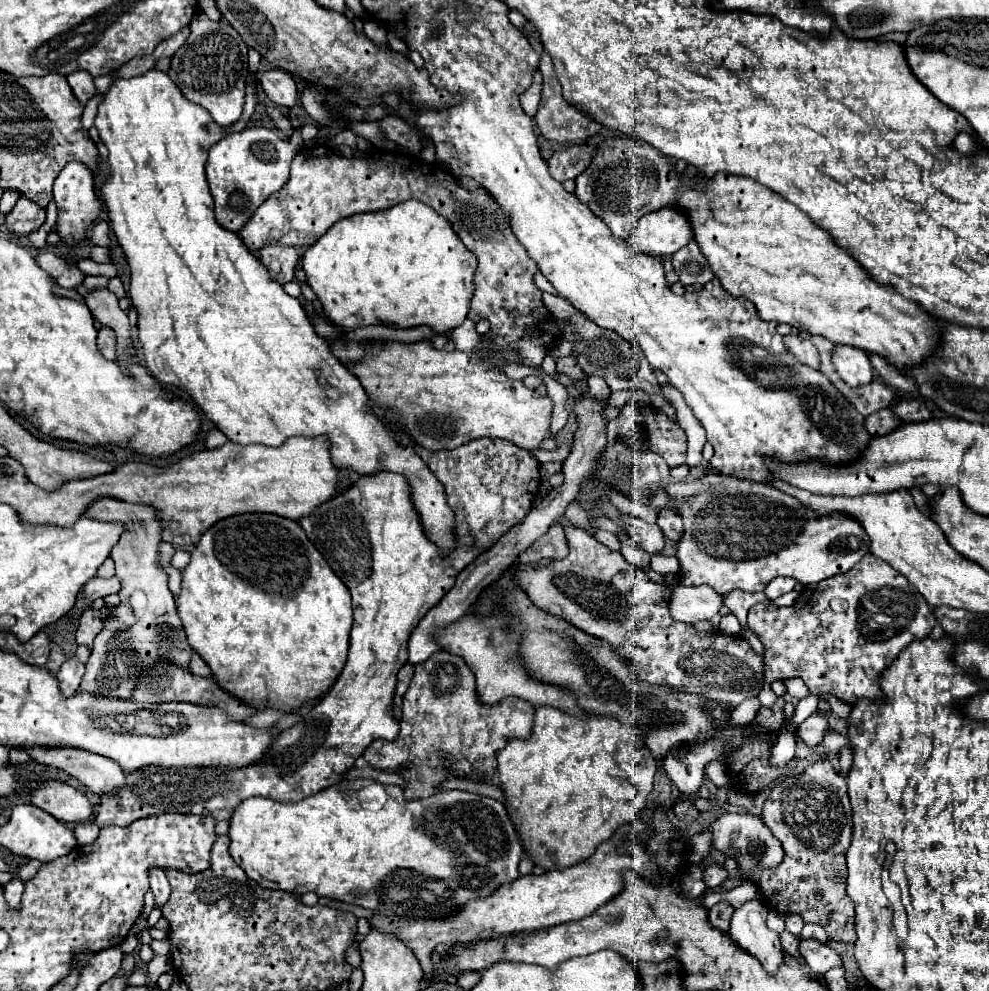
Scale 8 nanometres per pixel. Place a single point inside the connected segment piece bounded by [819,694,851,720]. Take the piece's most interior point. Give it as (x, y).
(838, 707)

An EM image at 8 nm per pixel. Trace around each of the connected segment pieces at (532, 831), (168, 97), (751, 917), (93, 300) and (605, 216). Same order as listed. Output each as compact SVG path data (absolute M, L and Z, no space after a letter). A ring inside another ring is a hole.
M539 707L535 711L535 725L533 725L533 731L531 731L531 737L529 739L515 739L515 741L509 741L501 751L497 751L495 759L499 763L497 767L497 773L499 773L499 787L501 791L505 793L505 809L507 809L507 815L511 817L511 823L515 825L515 831L519 833L519 839L523 843L523 851L529 855L529 859L533 861L533 865L537 867L543 867L545 871L557 871L557 869L567 869L567 867L573 867L577 865L579 861L585 861L589 859L595 849L607 841L619 825L627 823L627 821L635 821L639 811L645 809L645 803L647 803L647 795L651 793L653 789L653 775L657 771L657 761L653 755L649 755L649 751L645 747L641 747L643 741L639 735L635 735L635 731L623 723L617 723L617 719L613 717L603 717L603 715L593 715L593 719L577 719L573 715L565 715L563 711L559 709L553 709L553 707Z
M157 69L141 77L117 79L99 105L95 127L109 149L111 167L111 177L103 185L101 197L131 269L129 297L139 313L139 343L149 373L159 383L189 393L205 417L233 443L279 447L291 435L323 435L331 445L331 461L337 469L349 469L359 475L373 475L377 471L405 475L411 487L413 507L423 521L427 537L447 557L457 547L457 537L455 515L447 505L445 487L413 451L403 431L365 411L367 395L359 379L343 367L331 353L329 343L313 331L301 303L269 279L267 269L261 267L259 259L243 245L237 233L225 231L215 221L205 163L209 149L227 135L227 129L219 127L203 107L187 103L169 75ZM317 373L327 381L319 383Z
M753 899L753 901L743 903L741 907L735 909L735 913L733 913L733 917L731 917L729 935L731 935L731 939L733 939L743 951L747 951L749 955L757 957L765 969L777 969L777 967L783 963L783 951L781 951L779 935L777 935L775 931L767 929L767 925L765 925L767 913L769 913L769 909L767 909L759 899Z
M85 285L75 287L77 293L83 295L87 307L91 309L93 319L97 319L103 327L109 327L117 335L117 353L125 355L127 347L133 345L133 337L129 331L127 313L119 309L117 297L109 289L87 289Z
M611 137L605 141L597 149L591 167L583 171L575 183L575 197L585 203L597 217L601 217L609 225L611 233L619 239L627 239L627 235L631 235L635 221L641 215L675 203L675 195L679 195L681 187L673 163L669 163L667 157L655 151L649 143L631 137Z

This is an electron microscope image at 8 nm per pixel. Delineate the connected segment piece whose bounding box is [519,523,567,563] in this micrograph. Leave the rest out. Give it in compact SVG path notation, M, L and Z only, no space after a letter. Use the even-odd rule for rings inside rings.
M553 523L549 531L539 537L527 551L519 555L521 563L537 563L541 559L561 559L567 553L567 539L561 523Z

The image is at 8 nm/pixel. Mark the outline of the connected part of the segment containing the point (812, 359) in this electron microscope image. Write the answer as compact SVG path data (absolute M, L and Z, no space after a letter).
M785 335L785 347L803 363L819 369L821 361L819 361L819 353L815 349L815 345L811 341L805 341L805 339L799 339L797 335Z

